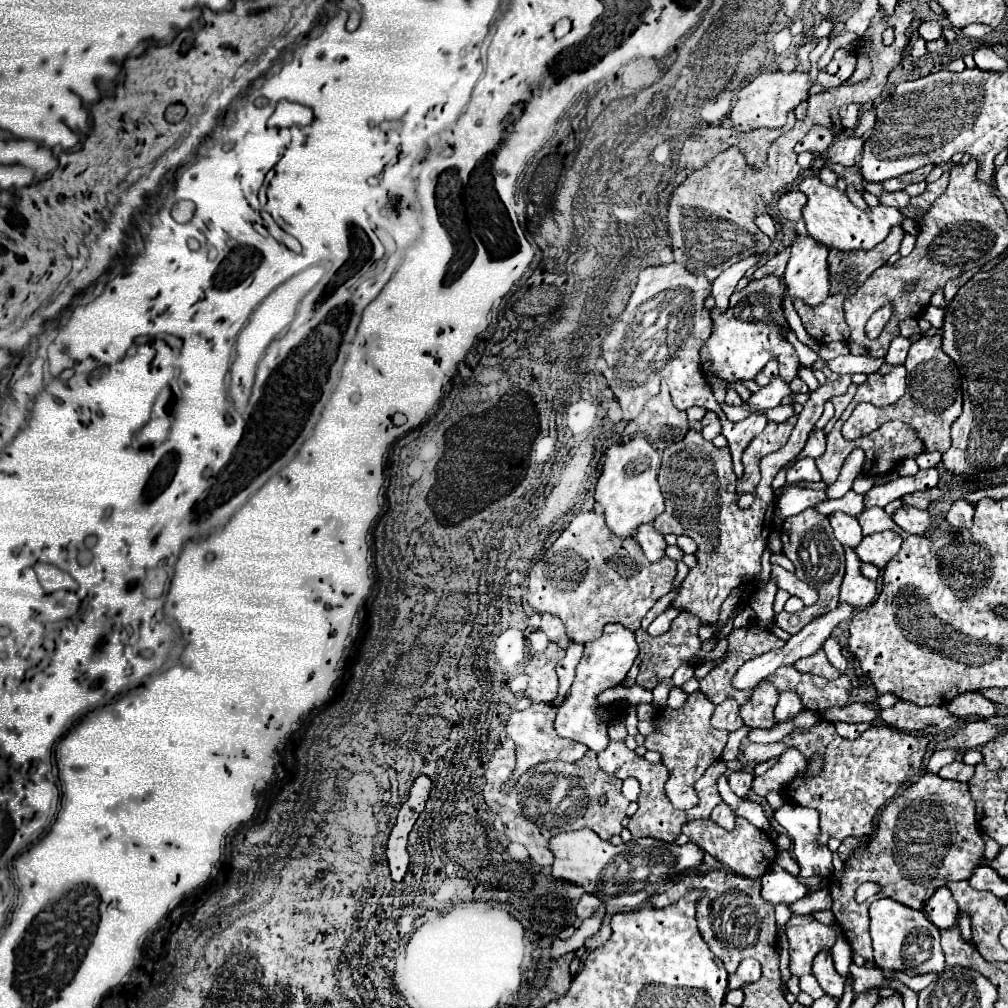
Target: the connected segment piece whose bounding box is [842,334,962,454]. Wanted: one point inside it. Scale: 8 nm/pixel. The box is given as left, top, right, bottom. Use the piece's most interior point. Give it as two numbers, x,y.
933,400

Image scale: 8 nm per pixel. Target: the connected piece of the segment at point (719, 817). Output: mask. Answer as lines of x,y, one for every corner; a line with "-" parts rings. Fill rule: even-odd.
722,802
722,804
718,804
718,806
712,810
712,820
714,820
716,824
720,824
724,830
732,830
736,816
732,814
730,806

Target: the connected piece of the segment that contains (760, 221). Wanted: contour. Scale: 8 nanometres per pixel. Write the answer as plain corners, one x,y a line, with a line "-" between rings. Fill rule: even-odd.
768,214
758,216
755,223
771,240
775,238
777,234
775,223

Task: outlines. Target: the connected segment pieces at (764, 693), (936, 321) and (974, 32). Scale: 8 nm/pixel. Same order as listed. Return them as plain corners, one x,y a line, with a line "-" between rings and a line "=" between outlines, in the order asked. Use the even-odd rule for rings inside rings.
772,684
758,686
750,702
740,708
740,716
752,728
770,728
776,724
774,720
776,702
778,702
778,692
=
928,306
924,309
924,312
921,314
921,318
927,320
931,326
936,329
940,329
943,325
945,315
945,309
931,307
928,309
=
970,24
970,26
962,28
962,34
968,36
968,38
982,38
982,36
986,36
990,32
992,32
992,28
986,26
986,24

